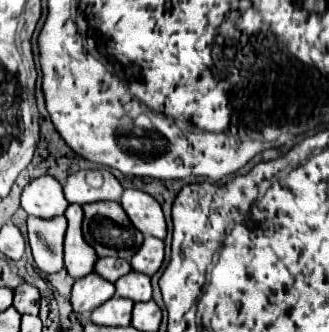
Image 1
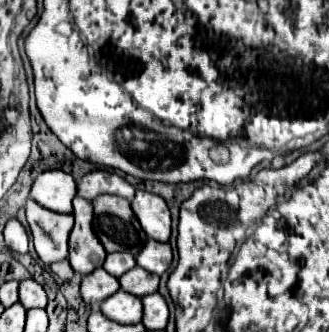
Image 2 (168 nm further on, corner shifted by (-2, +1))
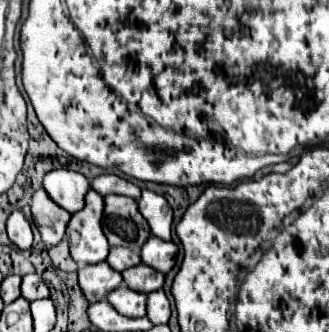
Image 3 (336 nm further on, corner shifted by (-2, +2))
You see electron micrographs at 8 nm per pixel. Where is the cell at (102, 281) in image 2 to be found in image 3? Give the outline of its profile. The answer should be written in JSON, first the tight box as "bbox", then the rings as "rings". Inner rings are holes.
{"bbox":[79,262,121,304],"rings":[[[107,262],[79,268],[79,286],[91,304],[103,300],[111,290],[115,290],[121,284],[121,274],[115,272]]]}

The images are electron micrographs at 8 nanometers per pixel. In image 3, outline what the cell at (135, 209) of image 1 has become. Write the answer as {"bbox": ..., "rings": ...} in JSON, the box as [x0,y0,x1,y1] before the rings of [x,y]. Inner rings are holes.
{"bbox":[139,190,173,240],"rings":[[[151,190],[141,192],[139,198],[139,212],[149,222],[151,234],[161,240],[171,240],[171,222],[173,222],[173,210],[167,204],[167,200],[161,194],[155,194]]]}

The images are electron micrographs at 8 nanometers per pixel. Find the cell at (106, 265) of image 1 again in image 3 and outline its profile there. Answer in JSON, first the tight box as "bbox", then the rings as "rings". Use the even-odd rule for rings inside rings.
{"bbox":[107,248,141,272],"rings":[[[111,248],[109,256],[107,256],[107,264],[117,270],[117,272],[123,272],[125,268],[129,266],[135,266],[135,264],[141,264],[141,258],[137,252],[133,250],[125,250],[125,248]]]}

